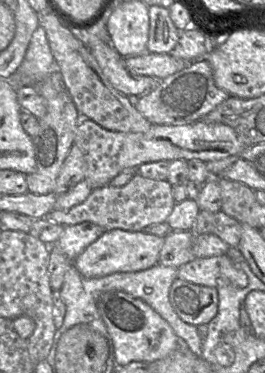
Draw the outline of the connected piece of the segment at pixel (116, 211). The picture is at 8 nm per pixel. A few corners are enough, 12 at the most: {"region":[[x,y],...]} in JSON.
{"region":[[136,171],[124,186],[93,189],[82,203],[43,218],[140,232],[167,222],[167,180]]}

